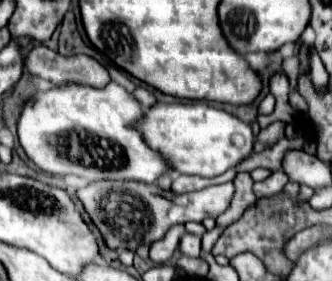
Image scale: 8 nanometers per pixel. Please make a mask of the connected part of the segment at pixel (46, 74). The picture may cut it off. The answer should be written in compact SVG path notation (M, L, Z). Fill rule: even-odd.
M36 46L24 60L30 74L50 80L58 86L82 84L102 88L110 82L108 70L90 56L62 56L46 46Z

